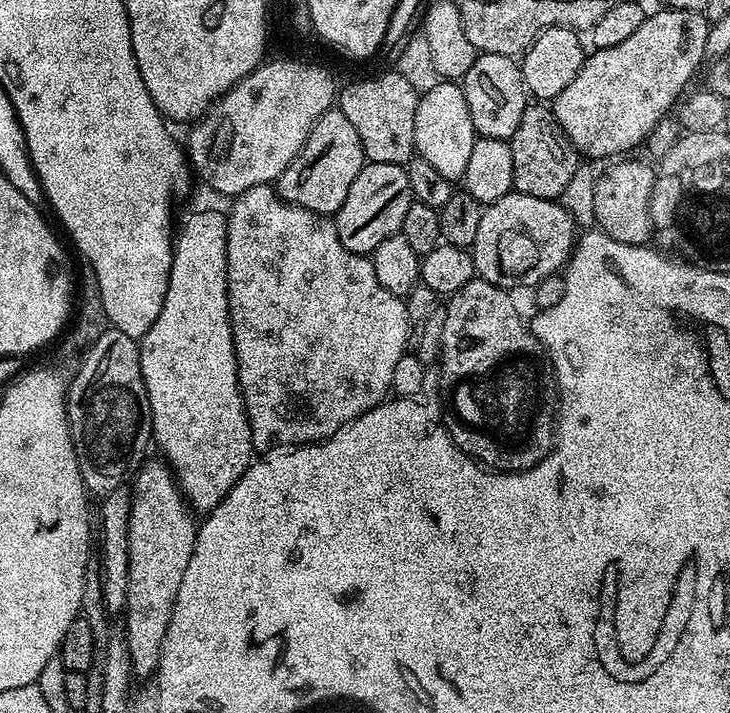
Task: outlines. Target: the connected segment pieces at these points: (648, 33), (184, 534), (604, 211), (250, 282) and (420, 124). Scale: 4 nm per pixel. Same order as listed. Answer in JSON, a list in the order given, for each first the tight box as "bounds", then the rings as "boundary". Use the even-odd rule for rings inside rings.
[{"bounds":[551,8,710,161],"boundary":[[[681,8],[659,11],[653,16],[652,13],[645,15],[642,26],[638,26],[638,30],[634,30],[626,42],[595,49],[578,70],[574,82],[570,82],[570,86],[566,86],[566,90],[562,90],[562,94],[558,94],[551,105],[556,123],[581,157],[593,156],[596,160],[604,161],[620,158],[631,153],[628,151],[642,143],[647,136],[649,139],[655,133],[657,124],[667,117],[664,115],[671,110],[672,103],[681,99],[680,91],[691,82],[700,59],[705,59],[710,27],[708,20],[700,12],[684,12]]]},{"bounds":[122,459,198,677],"boundary":[[[145,459],[140,465],[130,484],[132,493],[132,513],[130,514],[130,586],[126,590],[126,608],[122,613],[124,629],[122,635],[128,642],[128,653],[132,659],[132,675],[155,677],[160,666],[160,655],[164,649],[166,630],[170,626],[170,618],[174,610],[174,602],[178,598],[178,590],[182,587],[182,574],[186,574],[186,566],[190,566],[190,558],[194,554],[198,520],[193,509],[180,491],[179,484],[174,482],[174,473],[163,459]]]},{"bounds":[594,158,657,246],"boundary":[[[620,158],[609,163],[603,173],[597,175],[594,186],[595,223],[599,231],[605,232],[618,242],[644,246],[649,243],[648,235],[654,232],[652,223],[652,189],[656,186],[657,173],[648,164],[632,158]]]},{"bounds":[227,184,410,450],"boundary":[[[272,184],[250,186],[250,190],[246,190],[241,196],[235,197],[235,199],[231,201],[231,204],[232,212],[229,211],[227,213],[228,313],[232,319],[232,337],[234,338],[234,346],[236,347],[236,365],[238,366],[238,374],[240,375],[240,393],[244,395],[244,405],[248,411],[248,421],[250,422],[250,430],[252,431],[253,449],[271,450],[277,446],[299,446],[301,444],[315,444],[322,440],[328,440],[337,430],[339,430],[339,428],[344,428],[348,424],[351,424],[353,420],[357,420],[362,414],[369,412],[374,406],[384,403],[386,397],[392,392],[394,365],[398,362],[398,358],[402,358],[409,351],[408,332],[410,333],[410,325],[408,323],[408,310],[405,301],[399,296],[390,294],[390,290],[386,290],[386,286],[382,286],[382,282],[378,282],[378,274],[374,274],[374,266],[367,255],[359,252],[351,252],[350,250],[346,250],[346,246],[342,246],[342,238],[338,238],[335,219],[329,218],[327,215],[318,212],[311,212],[305,208],[300,208],[297,204],[289,204],[288,201],[280,197],[279,191],[277,191]]]},{"bounds":[414,82,477,182],"boundary":[[[436,82],[428,93],[416,102],[414,114],[414,142],[416,151],[442,178],[453,182],[463,181],[466,162],[470,162],[470,150],[474,150],[477,134],[470,118],[470,106],[466,106],[464,89],[456,82]]]}]

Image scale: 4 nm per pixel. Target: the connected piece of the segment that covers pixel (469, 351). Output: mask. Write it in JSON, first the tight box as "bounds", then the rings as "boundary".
{"bounds":[438,278,530,380],"boundary":[[[473,278],[462,286],[454,295],[447,297],[443,305],[445,310],[445,325],[442,326],[438,372],[448,372],[448,376],[457,376],[464,380],[464,372],[476,372],[476,368],[486,368],[496,360],[496,356],[504,356],[512,348],[524,347],[524,335],[530,331],[526,320],[520,317],[516,304],[511,300],[505,289],[497,284],[491,284],[479,278]]]}

